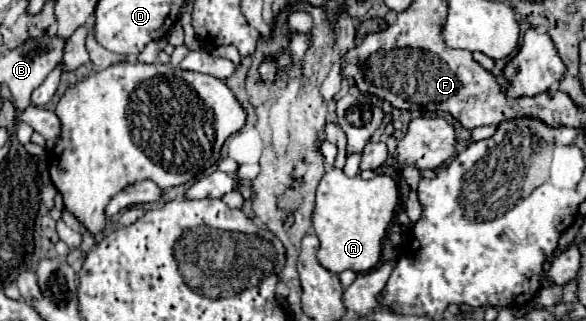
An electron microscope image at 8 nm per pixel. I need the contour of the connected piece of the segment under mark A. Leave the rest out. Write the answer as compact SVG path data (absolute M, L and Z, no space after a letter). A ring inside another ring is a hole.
M328 170L316 190L316 208L312 214L312 226L320 238L318 262L340 274L344 270L366 272L372 270L380 260L382 238L388 224L394 220L398 208L398 186L390 176L376 176L364 180L360 176L348 178L342 170Z

